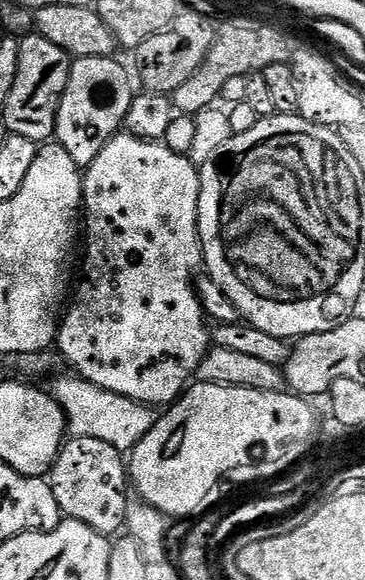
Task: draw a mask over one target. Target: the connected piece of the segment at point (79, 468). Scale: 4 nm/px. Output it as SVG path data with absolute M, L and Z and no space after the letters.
M71 437L60 449L49 480L53 499L57 499L64 518L85 523L104 535L118 534L124 528L129 500L129 465L117 447L102 439Z

